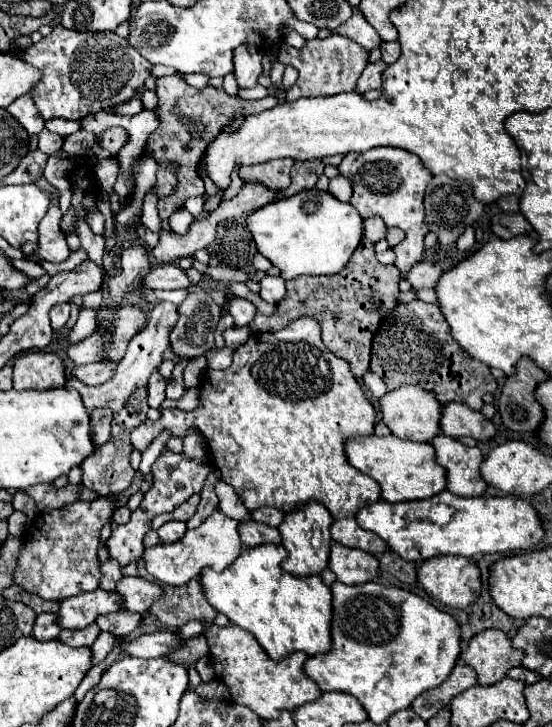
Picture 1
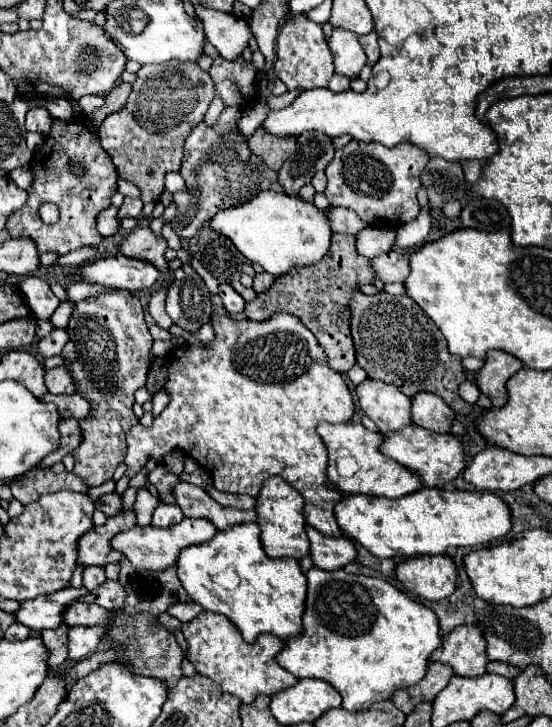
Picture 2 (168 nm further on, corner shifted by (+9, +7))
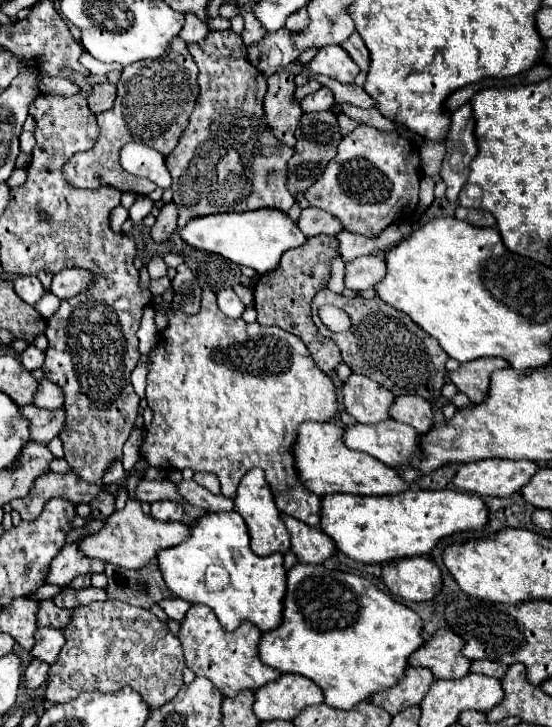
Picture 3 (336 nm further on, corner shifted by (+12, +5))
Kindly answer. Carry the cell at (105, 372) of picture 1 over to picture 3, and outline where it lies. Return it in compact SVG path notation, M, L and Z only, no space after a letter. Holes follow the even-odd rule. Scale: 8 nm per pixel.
M42 378L38 382L38 392L34 396L34 404L40 408L56 410L64 406L64 394L60 394L60 388L54 382L48 382L48 378Z

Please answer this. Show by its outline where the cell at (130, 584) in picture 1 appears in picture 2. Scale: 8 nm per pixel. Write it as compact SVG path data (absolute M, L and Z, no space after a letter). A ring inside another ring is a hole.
M107 580L103 582L99 588L95 588L93 592L89 592L87 596L81 598L83 602L93 602L97 606L103 606L105 610L119 610L123 600L125 600L125 592L123 592L123 586L115 580Z

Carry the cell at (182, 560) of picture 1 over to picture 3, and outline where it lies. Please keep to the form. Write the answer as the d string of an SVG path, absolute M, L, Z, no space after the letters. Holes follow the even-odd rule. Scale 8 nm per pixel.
M142 458L135 464L136 474L130 476L127 480L129 498L126 506L124 506L124 510L116 510L114 512L114 496L110 492L106 492L106 490L100 490L100 494L90 502L90 506L92 506L92 518L106 520L106 526L100 532L96 532L96 534L92 534L92 536L88 536L88 538L82 540L80 550L86 556L100 558L104 562L136 570L140 566L148 566L148 562L152 562L160 550L172 548L172 546L184 542L184 538L188 538L190 526L186 522L182 522L182 520L178 520L178 522L160 522L160 520L154 520L154 518L150 518L150 516L146 516L142 512L140 500L136 498L134 491L138 482L143 478L143 472L147 467L146 461L142 460Z

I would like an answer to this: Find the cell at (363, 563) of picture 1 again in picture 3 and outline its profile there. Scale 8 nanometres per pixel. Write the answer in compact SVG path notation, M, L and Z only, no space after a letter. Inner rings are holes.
M282 516L282 520L292 536L292 552L298 556L298 562L324 564L336 552L332 538L328 538L322 530L310 528L290 516Z

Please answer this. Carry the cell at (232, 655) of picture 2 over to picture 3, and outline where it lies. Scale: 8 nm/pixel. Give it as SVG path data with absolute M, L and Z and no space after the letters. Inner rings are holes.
M194 604L186 612L178 632L178 640L182 642L182 648L184 648L186 666L196 676L206 676L214 686L218 686L218 690L224 696L236 696L236 692L242 692L242 690L258 690L260 686L266 686L268 682L274 682L276 678L280 678L278 670L260 662L260 656L258 656L260 638L262 638L262 632L248 622L244 622L240 630L234 630L234 632L224 630L216 614L202 604Z

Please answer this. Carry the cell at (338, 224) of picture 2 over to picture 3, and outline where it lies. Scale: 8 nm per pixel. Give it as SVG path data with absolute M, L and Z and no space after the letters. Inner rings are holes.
M304 208L300 218L298 218L298 226L302 226L304 234L308 238L316 236L316 234L332 234L336 236L338 230L342 230L340 226L340 220L338 218L332 218L332 214L320 210L320 208Z

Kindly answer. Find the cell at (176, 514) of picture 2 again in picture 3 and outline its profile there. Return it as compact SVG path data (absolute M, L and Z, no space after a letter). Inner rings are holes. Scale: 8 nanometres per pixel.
M164 500L164 502L154 502L150 514L152 514L152 518L156 518L156 520L170 522L170 520L182 520L184 510L182 510L182 506L180 506L178 502Z

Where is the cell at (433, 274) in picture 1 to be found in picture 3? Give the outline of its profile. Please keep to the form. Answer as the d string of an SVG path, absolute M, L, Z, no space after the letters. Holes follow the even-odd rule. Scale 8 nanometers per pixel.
M360 256L352 262L346 262L346 288L368 290L374 288L376 282L384 280L386 266L380 256Z

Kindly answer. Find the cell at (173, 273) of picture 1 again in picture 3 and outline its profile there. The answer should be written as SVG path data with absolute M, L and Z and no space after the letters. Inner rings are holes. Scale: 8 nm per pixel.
M80 268L60 270L54 274L50 292L54 292L58 298L72 298L88 290L88 286L92 286L92 278L96 278L96 274L88 270L80 270Z

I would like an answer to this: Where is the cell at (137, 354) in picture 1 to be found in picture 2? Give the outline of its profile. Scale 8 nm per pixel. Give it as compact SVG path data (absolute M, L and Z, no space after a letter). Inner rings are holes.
M45 394L45 396L41 398L41 402L51 402L51 404L55 404L61 420L87 416L87 402L85 402L79 394L71 394L71 396L53 396L53 394Z

